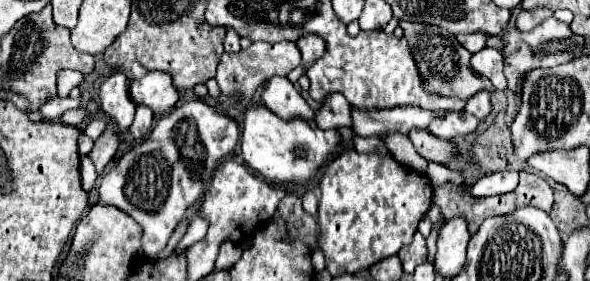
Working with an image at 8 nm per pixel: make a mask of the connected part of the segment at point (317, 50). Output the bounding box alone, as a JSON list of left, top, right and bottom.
[287,33,327,83]

